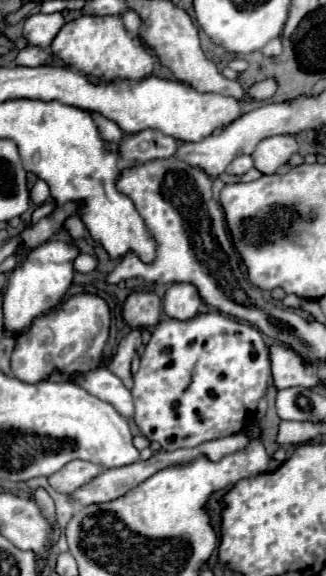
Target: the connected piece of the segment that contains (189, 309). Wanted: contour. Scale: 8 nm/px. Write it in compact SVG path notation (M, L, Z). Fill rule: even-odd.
M173 284L163 298L165 314L175 320L189 320L197 316L201 304L203 300L197 294L197 288L191 284Z

